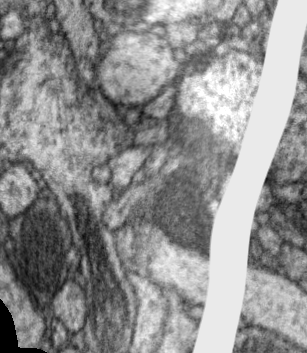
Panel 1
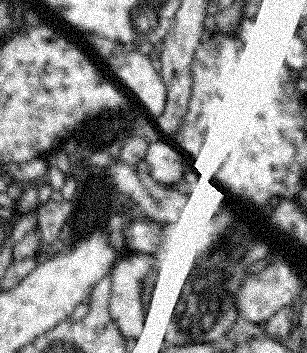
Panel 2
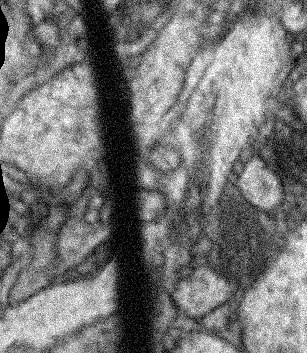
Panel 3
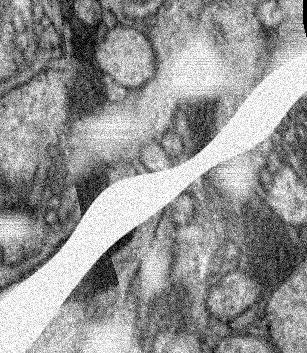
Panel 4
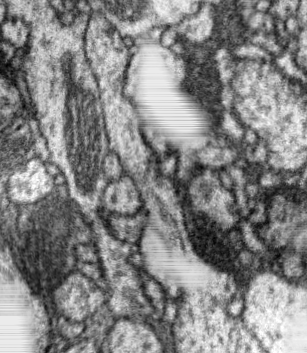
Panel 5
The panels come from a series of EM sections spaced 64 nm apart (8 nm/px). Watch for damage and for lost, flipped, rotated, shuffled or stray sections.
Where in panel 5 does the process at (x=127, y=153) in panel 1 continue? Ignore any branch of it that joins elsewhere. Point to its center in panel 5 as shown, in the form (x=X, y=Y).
(x=122, y=199)

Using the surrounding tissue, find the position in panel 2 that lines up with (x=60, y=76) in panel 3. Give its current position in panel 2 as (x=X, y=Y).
(x=26, y=37)

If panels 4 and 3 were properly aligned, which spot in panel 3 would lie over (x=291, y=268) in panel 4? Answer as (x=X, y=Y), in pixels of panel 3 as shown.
(x=264, y=261)

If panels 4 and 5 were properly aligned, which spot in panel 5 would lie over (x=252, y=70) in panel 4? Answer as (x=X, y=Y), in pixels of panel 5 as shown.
(x=39, y=96)

